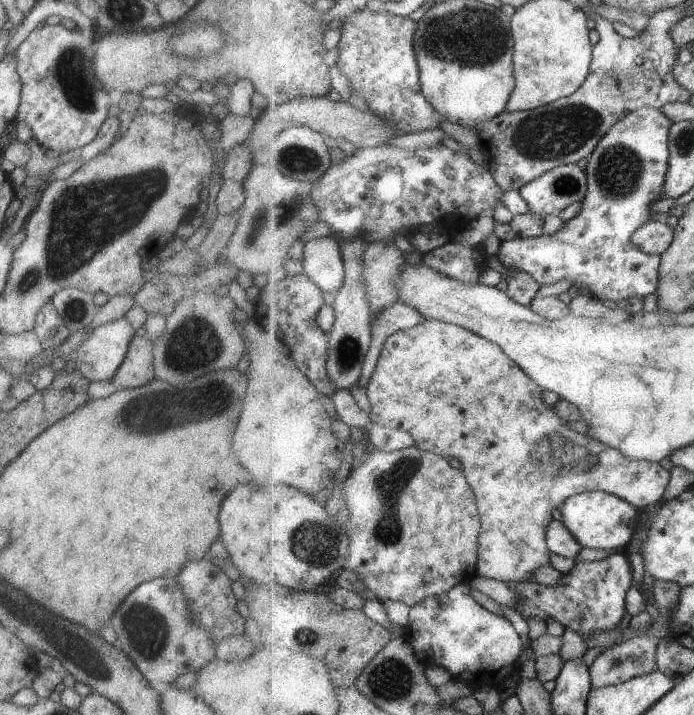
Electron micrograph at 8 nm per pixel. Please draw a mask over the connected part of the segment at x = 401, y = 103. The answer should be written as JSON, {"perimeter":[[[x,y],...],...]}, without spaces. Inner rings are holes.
{"perimeter":[[[366,7],[343,17],[341,28],[343,32],[336,49],[339,53],[336,60],[337,67],[343,76],[347,76],[352,90],[359,93],[357,95],[368,104],[368,108],[375,114],[383,116],[387,122],[395,124],[397,132],[403,134],[441,129],[445,119],[439,115],[431,101],[427,100],[420,83],[420,66],[417,52],[415,52],[417,22],[411,20],[409,16],[369,12],[369,8]]]}

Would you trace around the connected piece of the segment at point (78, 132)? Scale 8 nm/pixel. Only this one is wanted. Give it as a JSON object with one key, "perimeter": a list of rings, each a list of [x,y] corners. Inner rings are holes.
{"perimeter":[[[61,25],[35,28],[16,46],[13,56],[20,80],[20,101],[15,119],[29,126],[31,144],[53,150],[56,155],[95,140],[112,103],[93,72],[94,49],[90,35]]]}

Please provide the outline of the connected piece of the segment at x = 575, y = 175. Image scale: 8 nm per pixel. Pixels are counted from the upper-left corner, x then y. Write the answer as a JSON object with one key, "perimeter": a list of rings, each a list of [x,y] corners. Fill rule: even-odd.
{"perimeter":[[[578,163],[561,165],[519,188],[531,212],[541,216],[557,215],[569,204],[582,202],[588,192],[586,170]]]}

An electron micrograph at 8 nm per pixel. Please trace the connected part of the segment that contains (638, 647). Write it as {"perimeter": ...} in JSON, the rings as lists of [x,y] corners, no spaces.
{"perimeter":[[[641,634],[607,648],[591,665],[594,688],[620,685],[658,669],[658,648],[663,636]]]}

